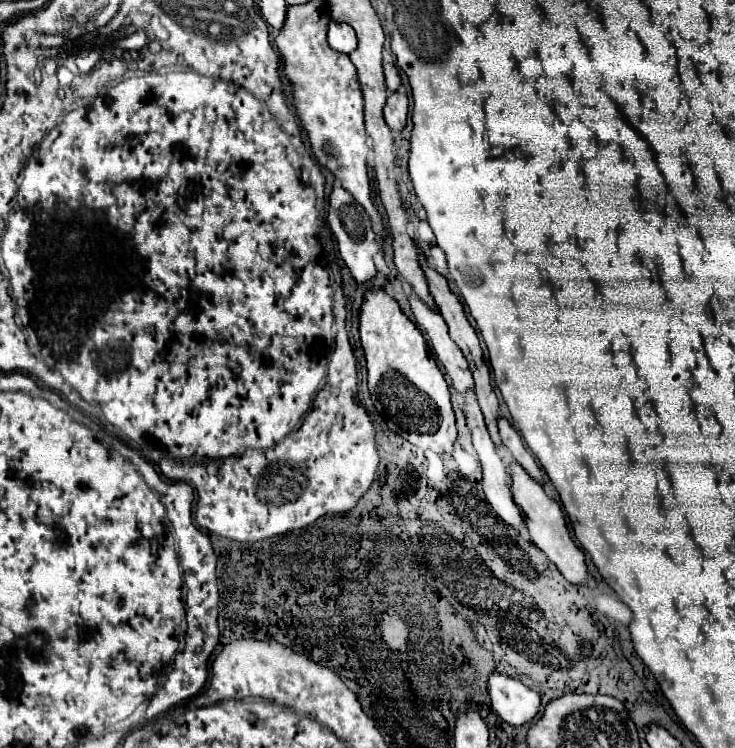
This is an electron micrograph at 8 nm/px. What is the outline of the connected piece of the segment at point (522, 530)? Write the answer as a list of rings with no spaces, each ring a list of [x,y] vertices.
[[[469,392],[469,394],[465,396],[463,412],[465,412],[467,424],[469,424],[471,436],[473,436],[473,446],[475,446],[475,450],[477,450],[479,460],[481,460],[481,466],[483,466],[483,490],[485,490],[485,496],[487,496],[489,504],[493,506],[493,510],[497,512],[497,516],[499,516],[505,524],[509,524],[517,534],[527,536],[527,528],[525,528],[523,514],[521,514],[519,506],[517,506],[517,504],[515,504],[515,500],[513,500],[513,492],[511,492],[511,482],[509,482],[507,466],[503,464],[503,460],[501,460],[501,458],[499,458],[499,454],[495,452],[495,444],[491,442],[489,432],[487,432],[487,428],[485,428],[483,414],[481,414],[481,410],[479,410],[479,404],[477,404],[477,398],[475,398],[475,392]]]

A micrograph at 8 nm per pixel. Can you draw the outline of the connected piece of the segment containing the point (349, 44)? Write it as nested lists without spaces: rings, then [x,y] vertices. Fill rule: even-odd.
[[[331,22],[329,24],[329,46],[341,54],[351,54],[357,48],[357,34],[351,30],[351,26],[343,22]]]

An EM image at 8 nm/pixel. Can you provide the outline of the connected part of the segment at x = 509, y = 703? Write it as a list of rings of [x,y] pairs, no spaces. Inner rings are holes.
[[[493,672],[489,676],[489,696],[491,708],[511,726],[535,722],[539,716],[541,696],[521,680]]]

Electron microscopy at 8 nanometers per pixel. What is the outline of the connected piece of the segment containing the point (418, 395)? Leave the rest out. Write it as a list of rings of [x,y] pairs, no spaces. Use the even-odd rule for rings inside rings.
[[[367,292],[361,308],[359,334],[367,358],[371,400],[387,426],[423,450],[451,454],[457,440],[457,428],[449,402],[449,386],[421,330],[401,312],[391,296],[385,292]],[[387,378],[403,378],[403,382],[387,382]],[[431,408],[439,408],[439,418],[431,416]]]

